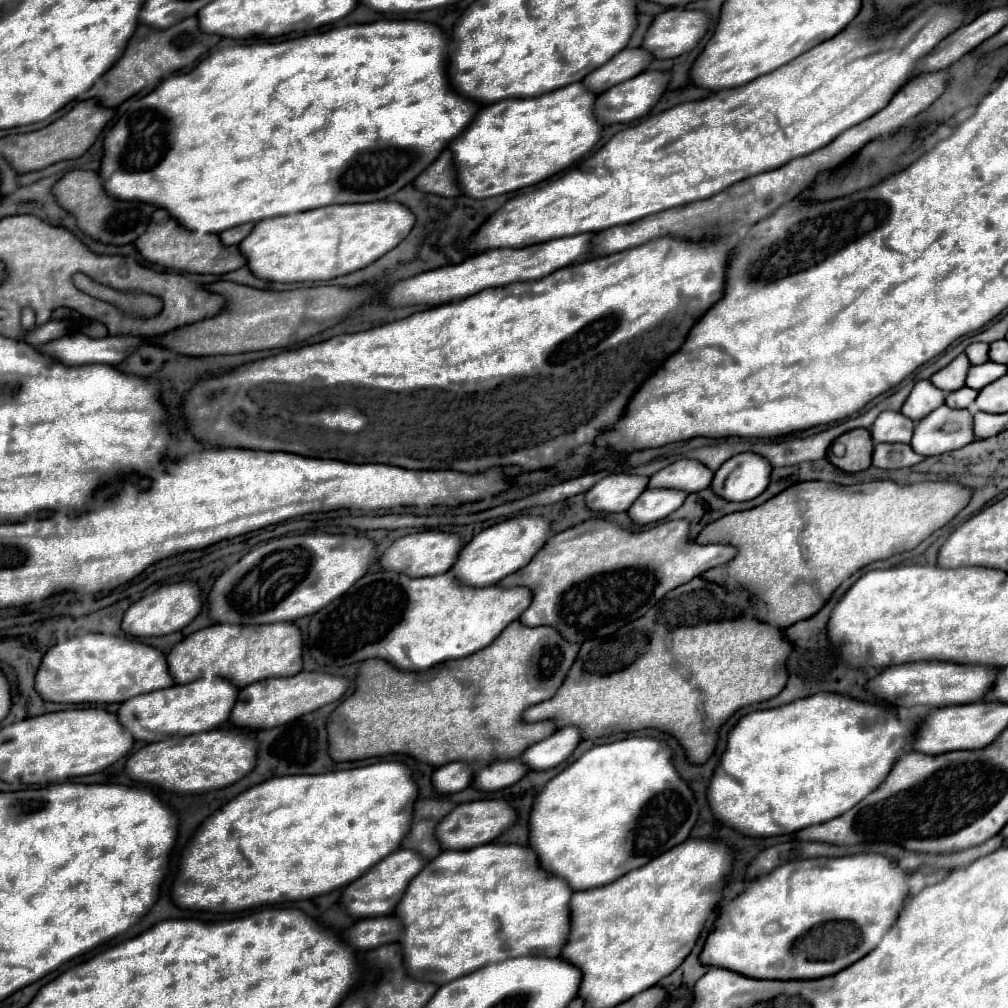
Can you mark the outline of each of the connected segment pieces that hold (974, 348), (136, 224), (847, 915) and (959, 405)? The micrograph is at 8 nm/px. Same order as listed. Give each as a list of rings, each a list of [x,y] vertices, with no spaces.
[[[972,343],[966,347],[966,355],[972,365],[980,365],[980,363],[988,361],[988,349],[990,347],[986,343]]]
[[[80,169],[70,171],[54,185],[52,193],[58,199],[58,205],[76,217],[78,227],[86,235],[94,237],[96,241],[112,243],[112,245],[126,245],[136,241],[136,237],[140,237],[140,233],[146,231],[152,219],[152,213],[158,209],[156,205],[142,203],[142,201],[114,199],[104,191],[100,175],[96,171],[80,171]]]
[[[856,853],[856,855],[846,855],[846,857],[816,857],[816,859],[804,859],[804,861],[792,861],[786,865],[776,867],[772,873],[762,875],[760,879],[752,881],[746,891],[742,891],[720,915],[720,919],[716,921],[714,929],[710,931],[706,945],[700,953],[700,961],[706,965],[714,965],[714,967],[726,967],[732,971],[738,971],[746,977],[754,977],[754,979],[820,979],[826,975],[834,975],[840,969],[846,969],[848,965],[856,963],[858,959],[862,959],[864,955],[868,955],[884,937],[884,933],[888,933],[888,929],[894,925],[904,901],[910,895],[910,879],[912,873],[900,869],[898,861],[894,857],[888,857],[884,853]]]
[[[962,387],[962,389],[946,395],[946,405],[954,407],[954,409],[966,409],[966,407],[972,407],[976,395],[978,395],[978,391],[970,389],[970,387]]]

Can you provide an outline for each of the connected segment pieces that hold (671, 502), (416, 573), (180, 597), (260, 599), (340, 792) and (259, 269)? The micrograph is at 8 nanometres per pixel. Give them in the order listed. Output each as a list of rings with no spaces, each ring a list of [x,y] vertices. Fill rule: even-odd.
[[[646,489],[628,509],[628,513],[630,519],[640,525],[656,523],[674,513],[686,501],[686,497],[688,493],[676,489]]]
[[[424,529],[412,535],[406,535],[398,541],[394,541],[382,555],[380,565],[388,571],[398,571],[408,577],[426,577],[426,575],[438,575],[448,569],[452,569],[452,561],[456,561],[456,553],[460,553],[460,547],[464,547],[464,541],[458,533],[446,533],[436,529]]]
[[[194,581],[168,583],[168,585],[154,589],[152,593],[146,593],[140,601],[136,601],[128,607],[128,611],[124,613],[122,631],[132,637],[168,635],[174,631],[182,631],[186,625],[190,625],[200,611],[202,611],[202,597],[200,597],[198,583],[194,583]]]
[[[306,533],[270,539],[254,547],[218,577],[208,595],[210,617],[216,623],[262,625],[296,621],[304,615],[318,613],[324,605],[342,597],[360,577],[364,577],[374,555],[376,545],[364,535]],[[324,581],[330,587],[324,587]]]
[[[382,761],[382,763],[374,763],[374,765],[364,765],[364,767],[346,769],[346,771],[330,771],[330,773],[322,773],[322,775],[272,777],[272,779],[240,793],[238,797],[234,797],[230,803],[226,803],[222,809],[218,809],[214,815],[210,815],[200,825],[200,829],[196,831],[192,841],[182,851],[180,873],[178,873],[174,887],[172,887],[174,901],[186,909],[206,909],[206,911],[226,913],[226,911],[236,911],[236,909],[244,911],[244,909],[254,909],[254,907],[262,907],[262,905],[276,905],[282,901],[312,899],[318,895],[326,895],[334,889],[340,889],[344,885],[350,885],[352,881],[356,881],[358,877],[368,873],[368,869],[372,869],[372,865],[380,863],[384,857],[388,857],[388,853],[394,853],[402,845],[404,837],[408,835],[408,825],[412,825],[412,809],[414,809],[416,799],[418,799],[418,787],[412,779],[412,771],[400,761]]]
[[[398,201],[332,205],[258,221],[240,249],[252,273],[262,279],[280,283],[328,281],[358,271],[392,251],[408,237],[414,223],[416,215]]]

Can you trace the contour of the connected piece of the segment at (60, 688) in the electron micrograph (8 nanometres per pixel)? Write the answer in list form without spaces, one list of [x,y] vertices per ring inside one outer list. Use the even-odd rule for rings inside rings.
[[[80,633],[46,651],[36,673],[36,691],[54,703],[124,703],[128,697],[174,685],[166,655],[124,635]]]

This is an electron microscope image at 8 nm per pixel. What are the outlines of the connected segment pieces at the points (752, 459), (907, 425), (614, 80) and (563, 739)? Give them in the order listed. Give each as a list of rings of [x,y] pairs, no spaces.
[[[740,453],[728,459],[714,475],[712,489],[728,501],[750,501],[770,485],[772,465],[758,453]]]
[[[884,411],[872,425],[874,443],[910,443],[914,423],[898,411]]]
[[[642,47],[624,49],[616,57],[612,57],[612,61],[608,61],[608,65],[602,65],[600,69],[596,69],[588,77],[584,77],[582,83],[588,85],[588,89],[592,89],[594,93],[602,93],[602,91],[610,89],[612,85],[628,81],[628,79],[636,77],[638,73],[646,71],[652,61],[654,61],[652,53],[644,51]]]
[[[562,727],[548,739],[528,747],[522,755],[530,769],[552,769],[566,761],[582,741],[578,727]]]

